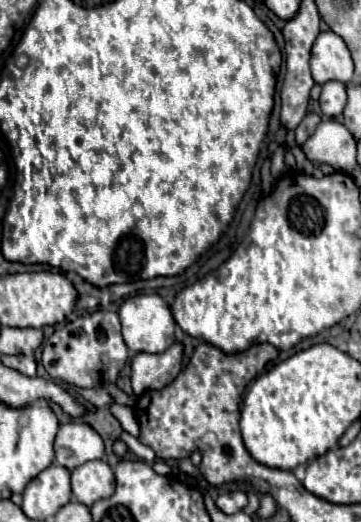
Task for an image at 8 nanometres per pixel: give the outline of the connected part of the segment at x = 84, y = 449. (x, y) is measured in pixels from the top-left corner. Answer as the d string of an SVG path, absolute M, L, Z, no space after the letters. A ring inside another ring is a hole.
M83 422L63 424L55 438L55 462L67 470L73 470L89 460L103 456L101 436Z

